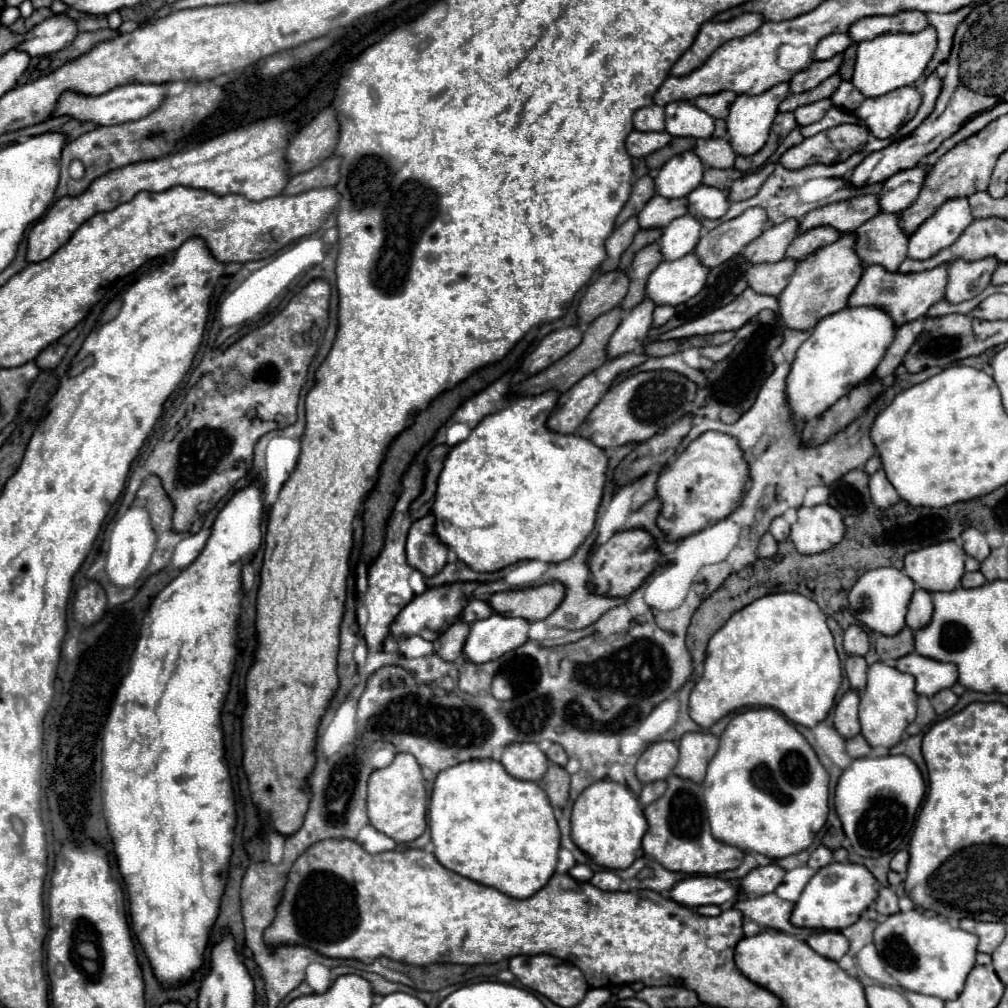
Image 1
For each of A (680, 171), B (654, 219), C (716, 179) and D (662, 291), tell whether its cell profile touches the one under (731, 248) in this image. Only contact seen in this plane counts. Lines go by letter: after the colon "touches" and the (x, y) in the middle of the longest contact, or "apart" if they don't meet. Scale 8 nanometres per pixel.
A: apart
B: apart
C: apart
D: touches (700, 261)

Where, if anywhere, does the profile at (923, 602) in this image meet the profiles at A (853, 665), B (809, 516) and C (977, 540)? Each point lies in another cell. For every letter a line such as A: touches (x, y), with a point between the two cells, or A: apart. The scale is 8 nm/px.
A: apart
B: apart
C: apart

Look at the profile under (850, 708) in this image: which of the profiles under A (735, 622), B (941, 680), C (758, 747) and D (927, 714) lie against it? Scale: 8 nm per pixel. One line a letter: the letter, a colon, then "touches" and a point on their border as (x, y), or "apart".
A: touches (833, 705)
B: apart
C: apart
D: apart

